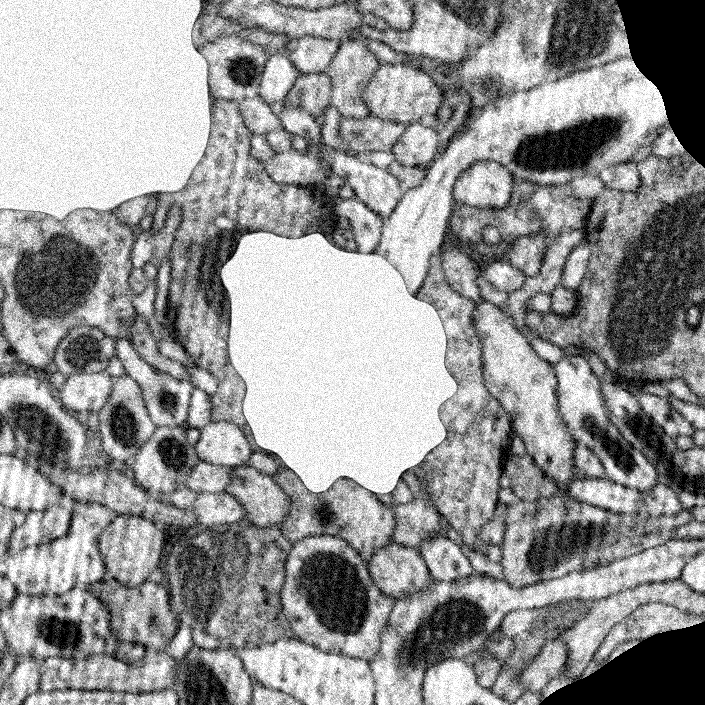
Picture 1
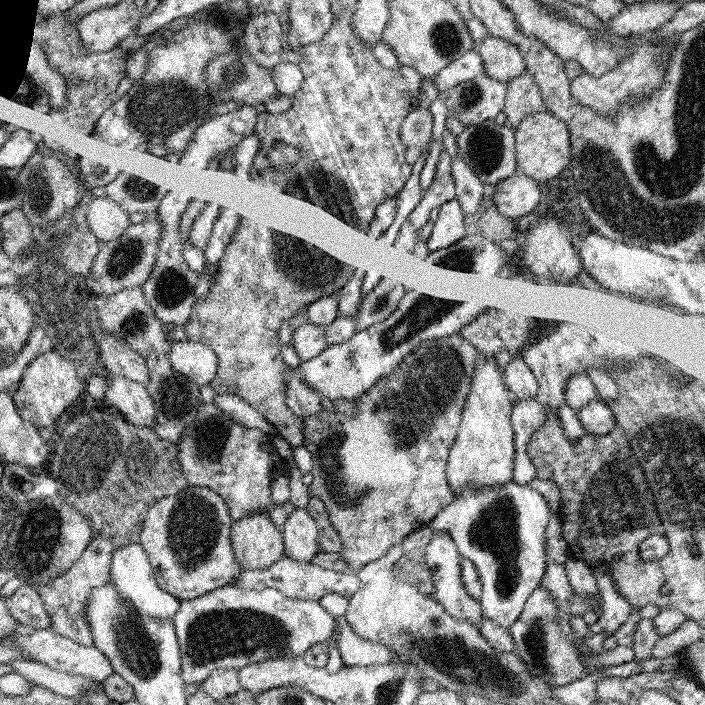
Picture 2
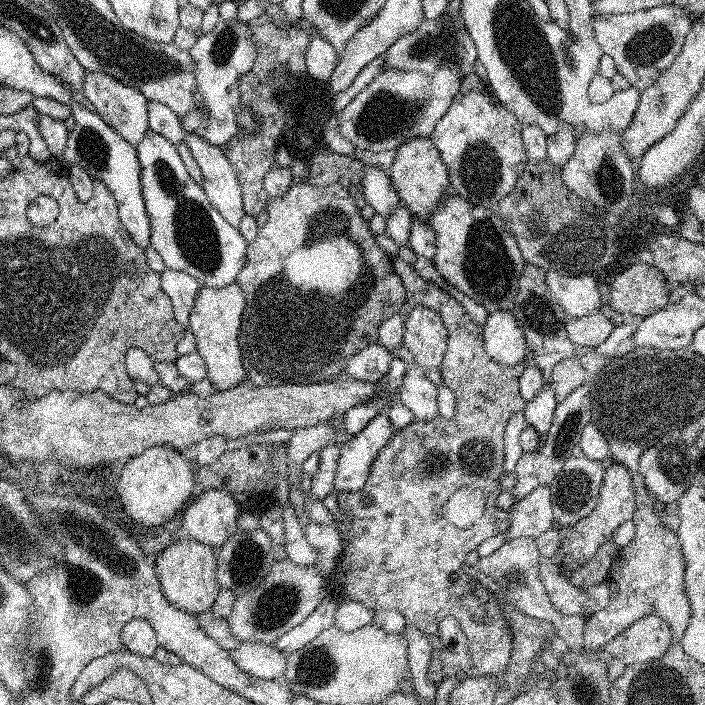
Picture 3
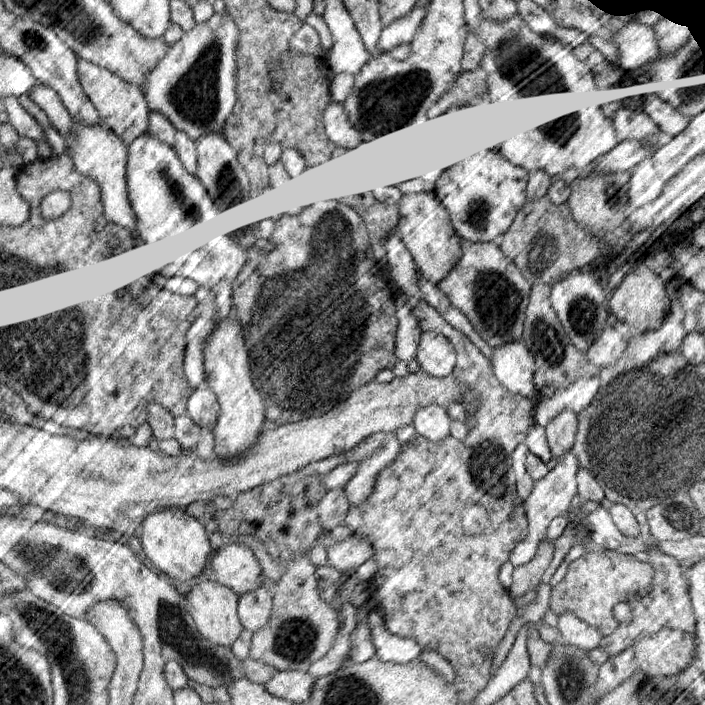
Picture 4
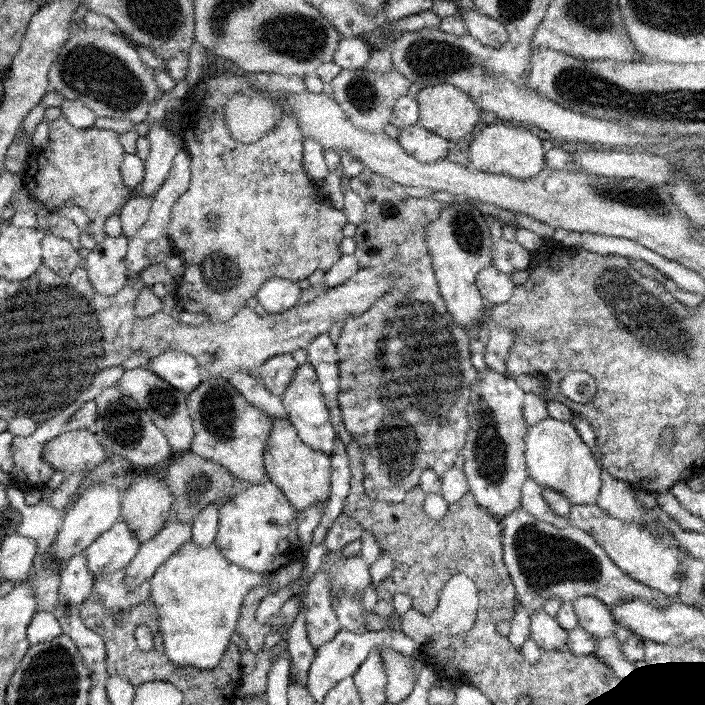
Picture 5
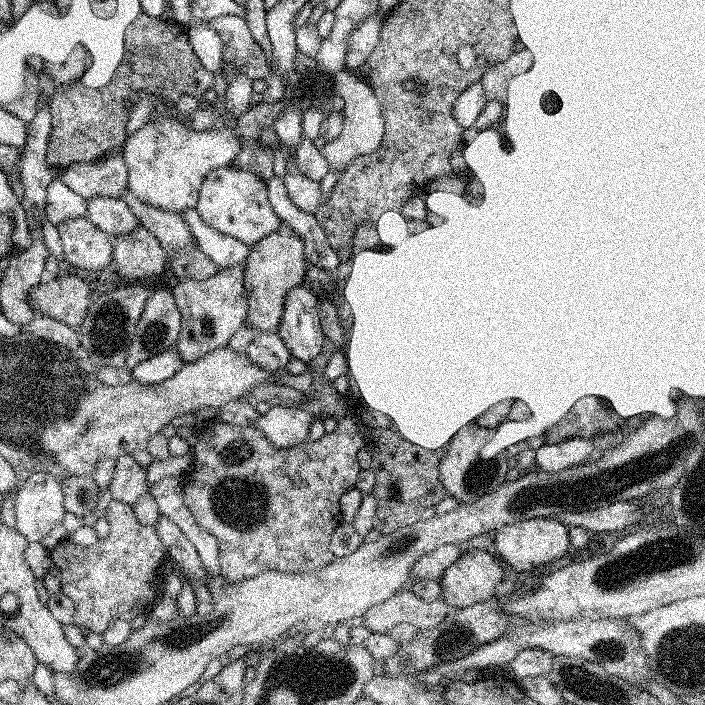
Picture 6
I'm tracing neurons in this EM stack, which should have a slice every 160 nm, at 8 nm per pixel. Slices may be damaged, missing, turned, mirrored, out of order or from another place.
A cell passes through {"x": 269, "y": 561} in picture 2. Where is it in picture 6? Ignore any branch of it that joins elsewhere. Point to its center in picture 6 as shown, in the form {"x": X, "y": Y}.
{"x": 275, "y": 265}

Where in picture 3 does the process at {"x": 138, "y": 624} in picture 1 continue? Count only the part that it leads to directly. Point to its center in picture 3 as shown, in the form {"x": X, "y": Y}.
{"x": 684, "y": 263}

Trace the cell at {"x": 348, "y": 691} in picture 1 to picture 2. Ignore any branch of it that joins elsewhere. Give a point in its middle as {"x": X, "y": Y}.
{"x": 130, "y": 571}

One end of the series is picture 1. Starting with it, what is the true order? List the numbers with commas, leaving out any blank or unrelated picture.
1, 2, 3, 4, 5, 6

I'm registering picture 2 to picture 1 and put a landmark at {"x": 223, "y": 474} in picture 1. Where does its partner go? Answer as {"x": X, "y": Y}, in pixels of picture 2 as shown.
{"x": 169, "y": 390}

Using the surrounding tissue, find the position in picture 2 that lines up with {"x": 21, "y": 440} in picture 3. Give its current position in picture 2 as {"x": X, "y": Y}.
{"x": 679, "y": 301}

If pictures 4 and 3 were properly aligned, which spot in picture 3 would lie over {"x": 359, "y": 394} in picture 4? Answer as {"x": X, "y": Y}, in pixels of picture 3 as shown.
{"x": 351, "y": 379}

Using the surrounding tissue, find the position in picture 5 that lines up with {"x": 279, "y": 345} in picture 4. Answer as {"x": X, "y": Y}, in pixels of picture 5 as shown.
{"x": 436, "y": 360}

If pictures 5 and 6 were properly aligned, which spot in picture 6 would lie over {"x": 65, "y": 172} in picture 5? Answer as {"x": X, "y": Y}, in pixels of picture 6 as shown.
{"x": 94, "y": 574}

